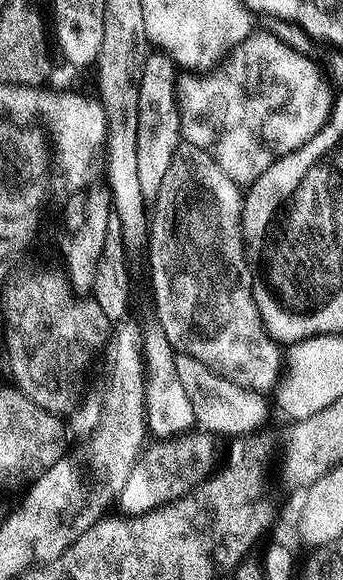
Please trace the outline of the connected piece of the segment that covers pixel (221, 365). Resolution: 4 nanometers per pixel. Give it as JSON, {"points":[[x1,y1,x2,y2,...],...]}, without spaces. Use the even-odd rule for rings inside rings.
{"points":[[182,141,179,142,178,147,172,153,172,161,168,164,168,169,164,172,164,181,160,181,160,193,156,193,156,201,152,204,152,214,149,216,149,244,148,251,150,251,150,285,154,289,154,311,156,322,158,326,164,329,164,337,168,337,168,341,174,346,175,352,187,355,188,357,196,357,196,361,200,361,204,365,208,365,208,369,216,375,221,375,223,379,231,379,234,383,239,383,242,386,248,386,253,391,260,391,263,393,270,393,275,390,276,384,280,378,280,370,284,365,284,355,280,350,279,344,274,342,273,337,266,331,264,321,260,317,260,309,256,309,256,301,252,293,252,285,254,284,254,272,250,270,250,263,246,260,246,244,242,242,242,200,244,198,244,191,239,184,232,181,232,177,228,177,228,173,224,173,224,169,220,169,220,165,216,165,216,161,204,149,200,149,196,145]]}

